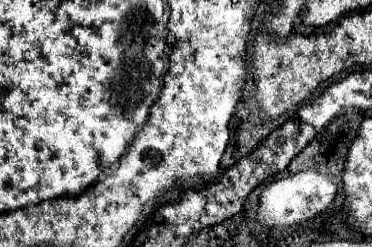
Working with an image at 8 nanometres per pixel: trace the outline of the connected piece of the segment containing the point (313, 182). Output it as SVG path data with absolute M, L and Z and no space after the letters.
M300 171L286 179L272 181L264 187L262 195L258 197L258 211L256 221L262 229L276 229L288 227L294 223L302 223L324 211L336 197L336 183L330 175L322 175L318 171Z

